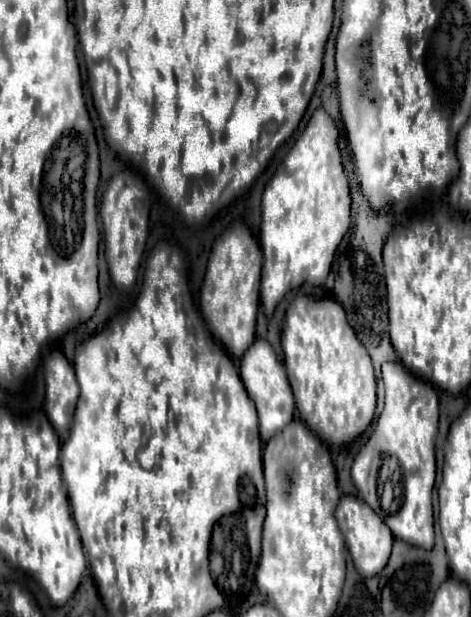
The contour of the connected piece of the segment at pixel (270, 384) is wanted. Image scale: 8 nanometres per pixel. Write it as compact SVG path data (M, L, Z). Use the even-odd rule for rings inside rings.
M257 338L251 348L245 352L245 356L241 358L241 366L239 366L239 376L243 380L243 386L249 394L249 398L255 402L257 406L257 414L259 414L259 434L261 440L267 442L271 436L275 436L275 432L283 430L291 420L293 420L293 412L295 412L295 400L293 400L293 392L285 374L283 364L277 360L271 344L263 338Z

